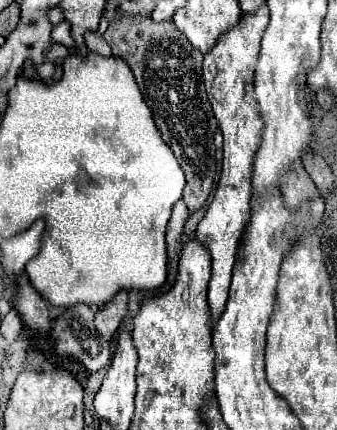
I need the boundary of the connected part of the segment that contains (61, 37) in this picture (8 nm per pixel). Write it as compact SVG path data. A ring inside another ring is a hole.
M62 20L62 22L58 22L58 24L54 26L54 30L52 30L52 40L58 42L58 44L64 44L64 46L72 46L72 44L74 44L74 40L72 40L72 36L70 36L70 24L68 24L66 20Z

